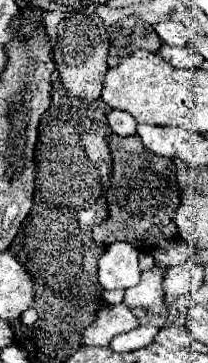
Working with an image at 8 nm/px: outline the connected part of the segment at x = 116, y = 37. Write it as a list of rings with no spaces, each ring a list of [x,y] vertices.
[[[129,16],[129,18],[115,22],[107,32],[111,38],[111,46],[109,46],[109,66],[111,68],[115,68],[119,60],[123,60],[135,50],[157,52],[163,44],[155,28],[139,20],[137,16]]]

